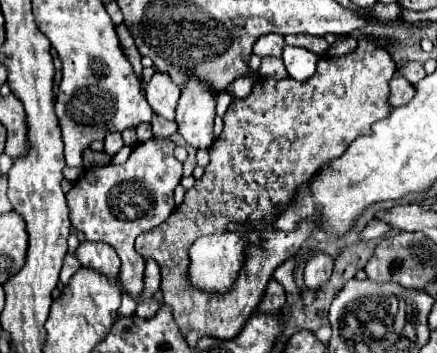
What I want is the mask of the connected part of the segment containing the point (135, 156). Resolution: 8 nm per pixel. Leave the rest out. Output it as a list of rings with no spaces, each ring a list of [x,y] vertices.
[[[152,137],[146,143],[138,143],[122,165],[104,165],[86,169],[84,177],[74,183],[66,193],[70,201],[72,227],[82,231],[88,241],[104,241],[114,247],[122,265],[120,281],[130,297],[138,299],[144,291],[144,259],[134,249],[134,239],[162,225],[174,211],[174,189],[182,179],[182,163],[174,157],[174,141]]]

